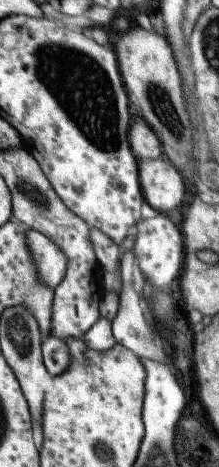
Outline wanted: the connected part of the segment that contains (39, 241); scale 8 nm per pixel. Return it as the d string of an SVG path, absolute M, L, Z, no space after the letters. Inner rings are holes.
M37 230L28 231L28 244L34 253L34 260L38 265L44 284L51 286L55 291L56 287L62 283L67 275L68 257L66 251L56 241Z

